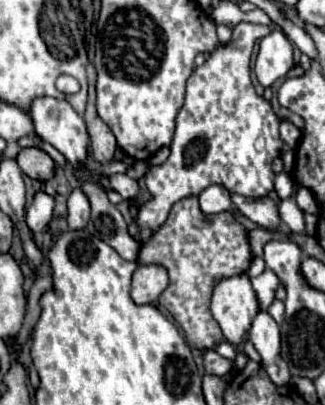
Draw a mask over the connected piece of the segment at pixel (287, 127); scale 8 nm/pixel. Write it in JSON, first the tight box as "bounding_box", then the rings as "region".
{"bounding_box":[280,120,302,150],"region":[[[282,120],[282,124],[280,124],[280,136],[282,136],[282,140],[284,140],[284,144],[286,144],[286,146],[290,146],[292,150],[296,150],[296,146],[298,146],[298,142],[300,142],[302,132],[300,132],[292,122]]]}

